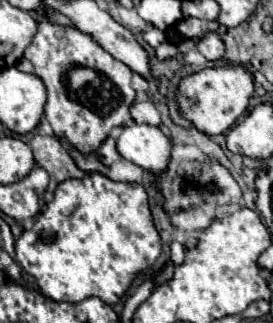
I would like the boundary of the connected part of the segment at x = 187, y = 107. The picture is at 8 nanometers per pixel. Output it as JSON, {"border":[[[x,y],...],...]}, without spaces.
{"border":[[[220,65],[206,67],[198,73],[182,77],[176,89],[178,111],[184,119],[188,119],[198,131],[206,135],[220,135],[234,125],[234,121],[248,109],[250,97],[254,93],[254,79],[250,73],[250,65]]]}

